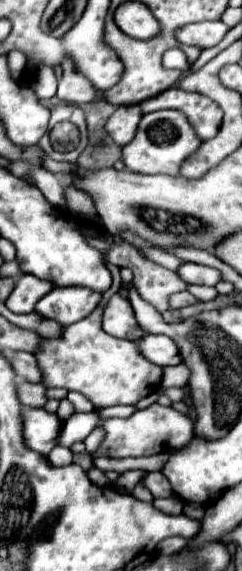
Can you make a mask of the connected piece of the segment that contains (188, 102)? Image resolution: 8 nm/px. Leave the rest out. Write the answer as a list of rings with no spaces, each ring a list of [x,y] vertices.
[[[182,88],[164,90],[162,94],[150,100],[144,100],[140,108],[142,108],[142,114],[166,110],[166,108],[180,110],[194,126],[196,136],[200,140],[210,140],[212,136],[216,136],[223,118],[222,110],[210,98],[204,98],[198,92],[188,92]]]

